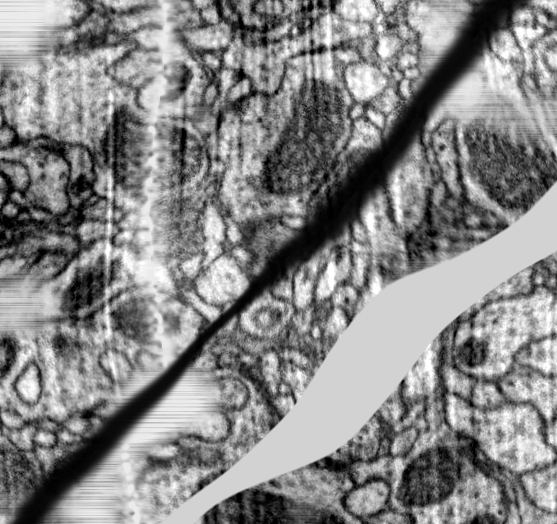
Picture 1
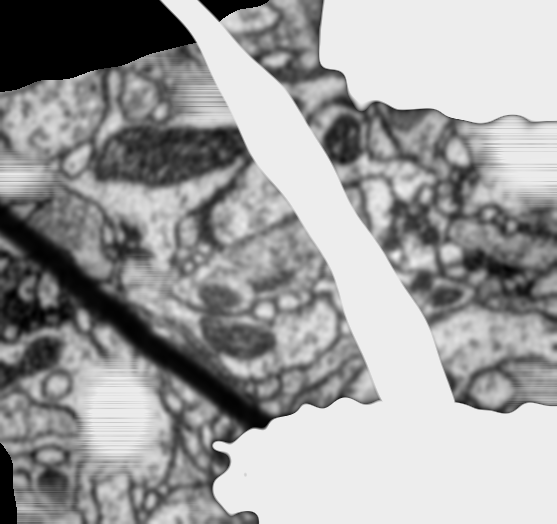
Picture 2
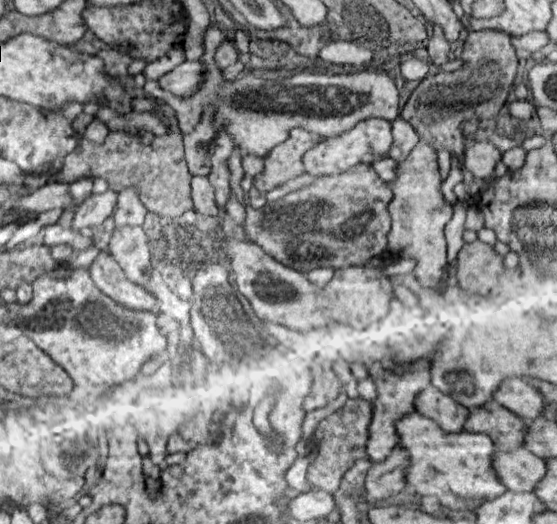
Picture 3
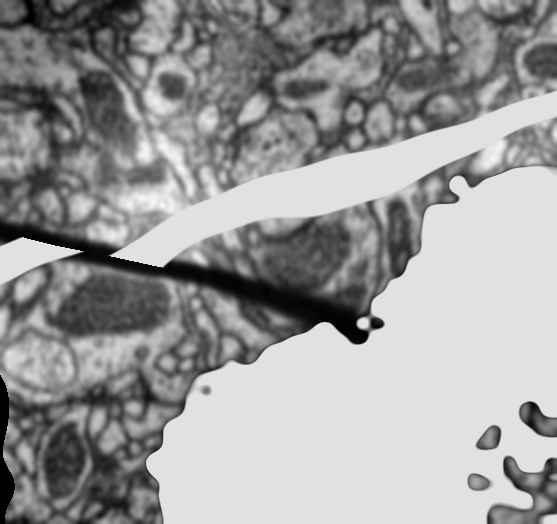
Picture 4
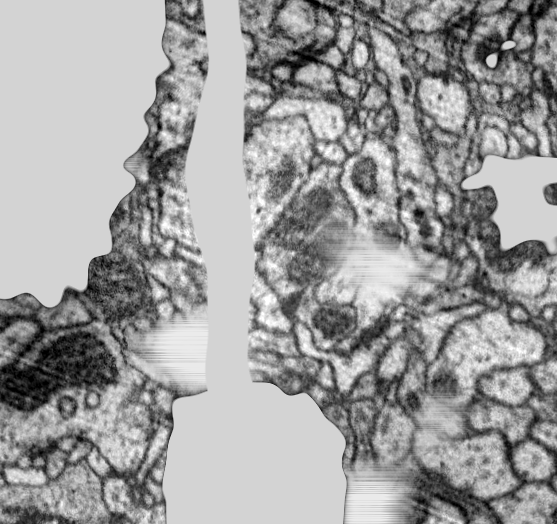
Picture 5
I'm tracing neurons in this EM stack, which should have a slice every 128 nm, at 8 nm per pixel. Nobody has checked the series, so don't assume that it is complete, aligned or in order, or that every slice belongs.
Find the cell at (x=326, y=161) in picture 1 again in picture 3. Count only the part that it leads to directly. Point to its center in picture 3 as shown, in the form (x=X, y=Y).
(x=285, y=164)

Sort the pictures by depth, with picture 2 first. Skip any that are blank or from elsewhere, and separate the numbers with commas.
2, 3, 4, 5, 1

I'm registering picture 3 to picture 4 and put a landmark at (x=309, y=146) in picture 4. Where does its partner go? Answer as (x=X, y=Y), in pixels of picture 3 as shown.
(x=331, y=158)

